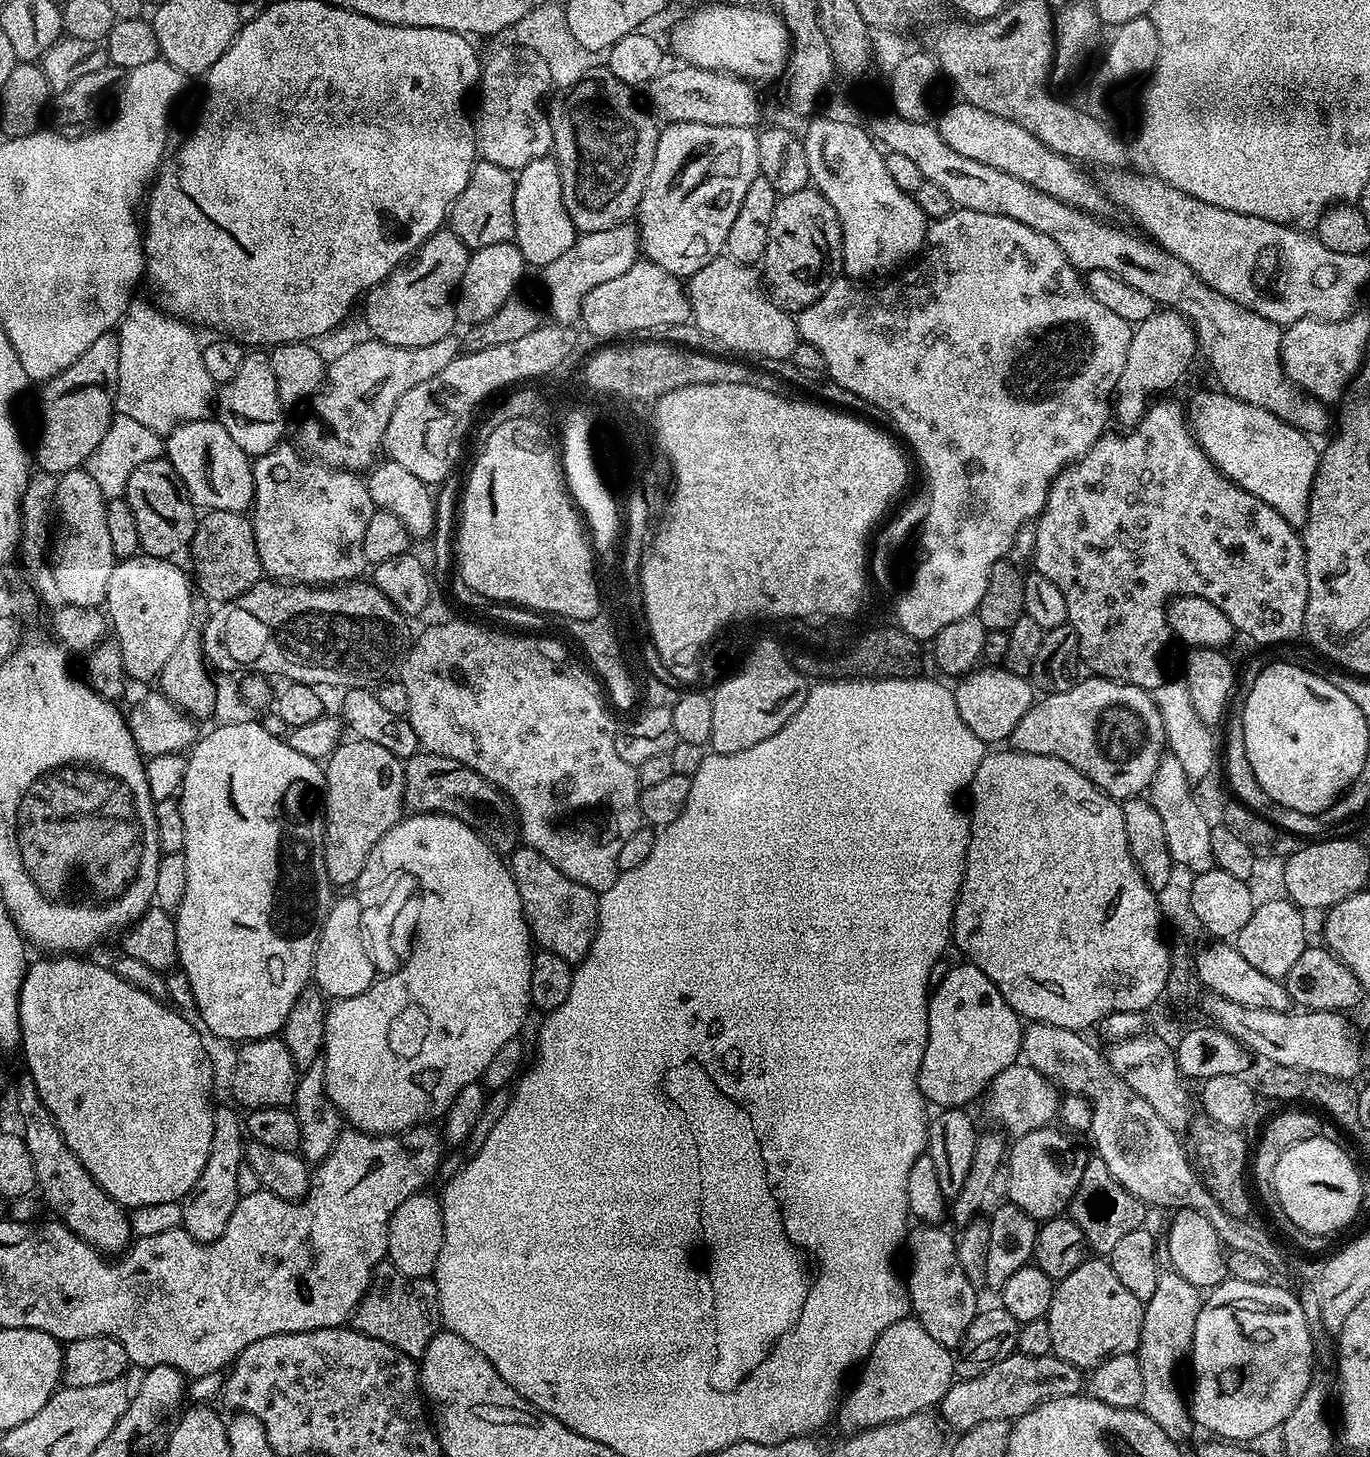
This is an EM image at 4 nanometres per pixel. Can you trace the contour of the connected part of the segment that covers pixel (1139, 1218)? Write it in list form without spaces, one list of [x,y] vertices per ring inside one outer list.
[[[1099,1158],[1089,1159],[1082,1170],[1082,1180],[1078,1182],[1078,1190],[1072,1195],[1070,1219],[1082,1230],[1087,1247],[1093,1253],[1106,1254],[1114,1250],[1117,1242],[1130,1234],[1130,1230],[1141,1227],[1145,1223],[1145,1205],[1127,1192],[1110,1174],[1106,1163]]]

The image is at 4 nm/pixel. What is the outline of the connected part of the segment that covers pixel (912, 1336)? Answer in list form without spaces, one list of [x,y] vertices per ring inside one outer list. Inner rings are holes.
[[[905,1318],[882,1330],[860,1370],[856,1385],[847,1389],[838,1408],[838,1420],[840,1416],[848,1434],[935,1409],[954,1382],[956,1362],[950,1349],[930,1338],[915,1318]]]

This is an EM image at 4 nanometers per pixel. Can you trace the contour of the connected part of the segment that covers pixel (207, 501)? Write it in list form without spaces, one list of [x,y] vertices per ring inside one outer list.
[[[219,419],[195,420],[179,424],[174,431],[166,436],[166,458],[174,466],[178,478],[188,491],[188,497],[197,509],[217,512],[247,513],[254,500],[253,461],[226,434],[226,426],[222,426]]]

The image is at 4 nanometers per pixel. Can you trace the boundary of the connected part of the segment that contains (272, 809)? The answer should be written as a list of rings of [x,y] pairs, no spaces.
[[[250,720],[213,729],[205,736],[203,733],[187,753],[186,778],[178,793],[182,822],[186,822],[183,851],[186,858],[186,898],[182,898],[182,906],[174,914],[178,934],[178,964],[186,978],[190,978],[190,990],[194,990],[194,1002],[201,1025],[204,1023],[220,1040],[265,1040],[283,1029],[286,1014],[290,1012],[290,1006],[294,1006],[294,998],[298,998],[298,994],[309,987],[313,979],[315,948],[328,908],[334,901],[334,886],[328,881],[324,865],[324,769],[317,761],[306,758],[306,754],[298,754],[298,750],[289,746],[287,739],[280,739],[264,730],[260,722]]]

